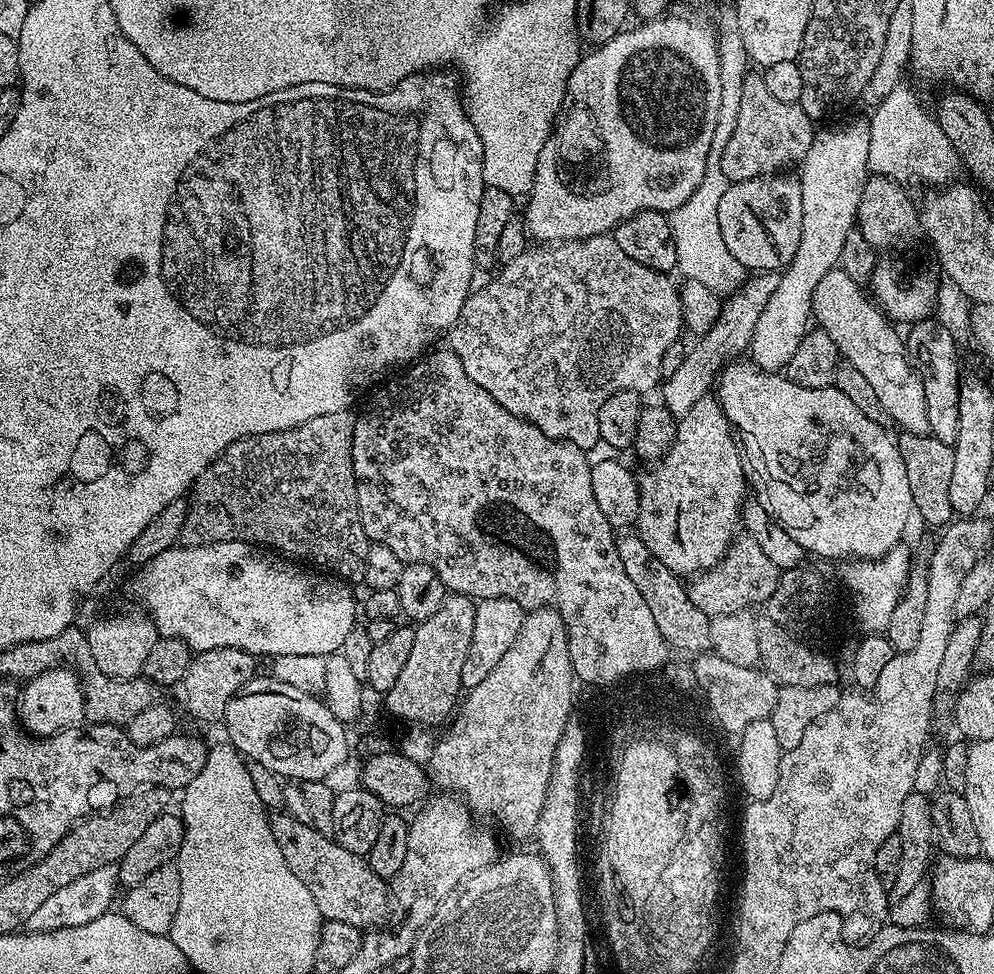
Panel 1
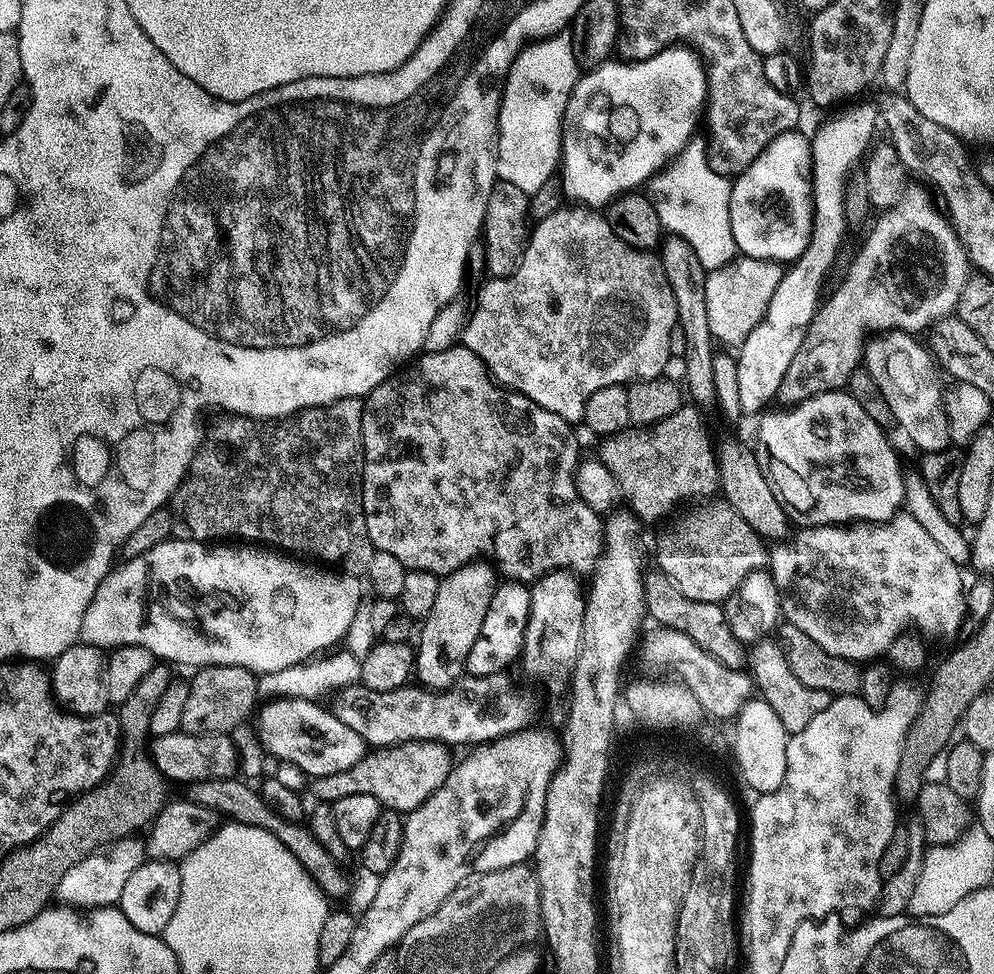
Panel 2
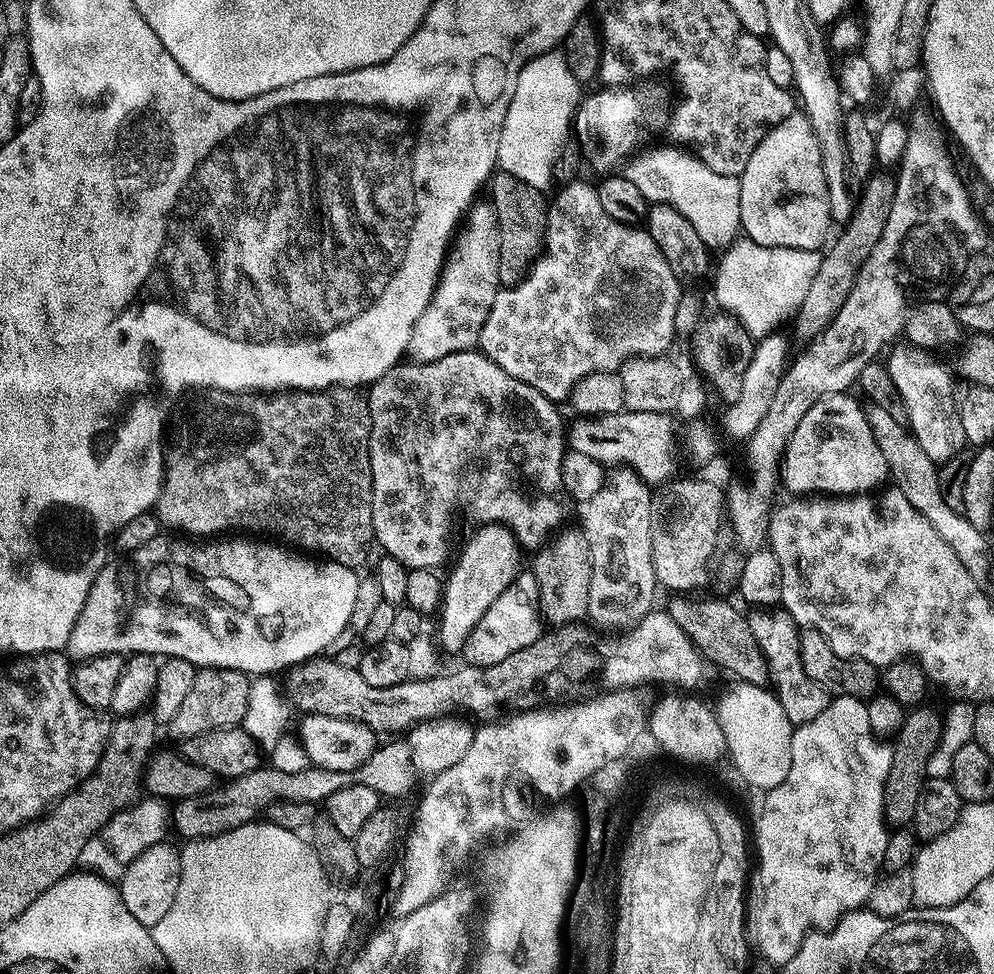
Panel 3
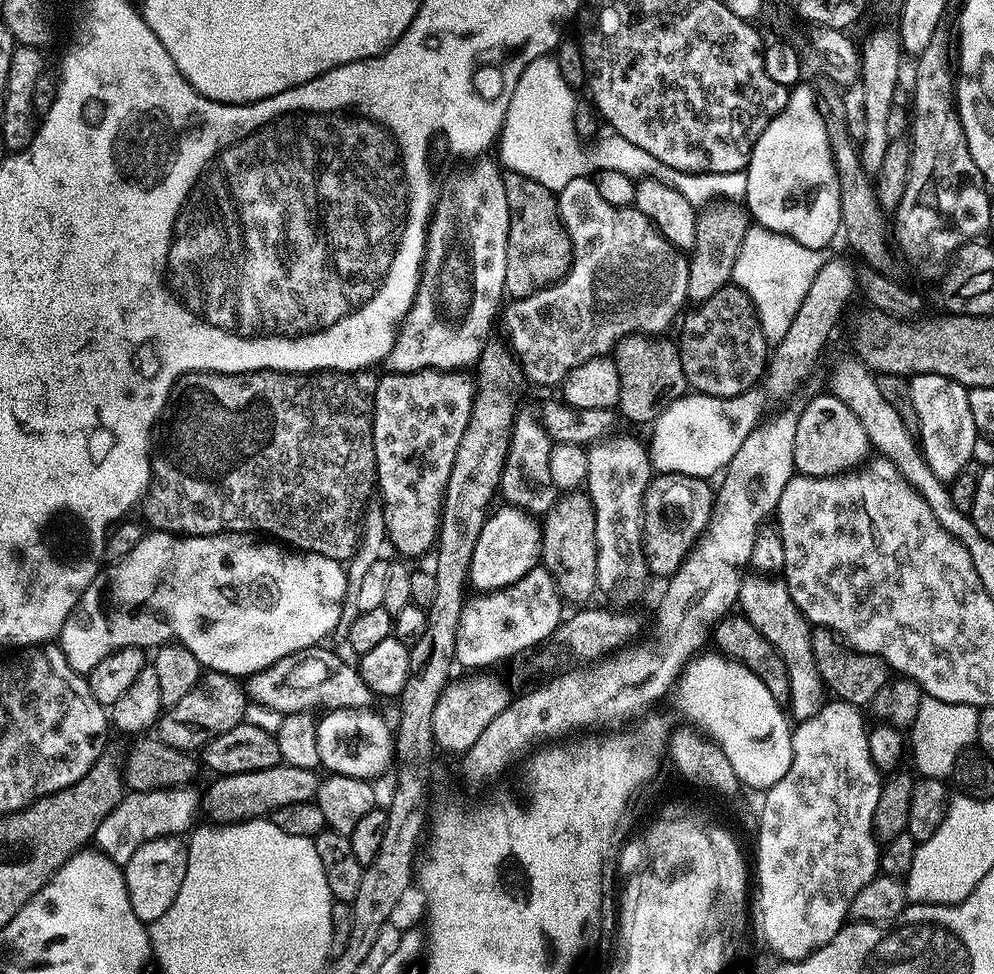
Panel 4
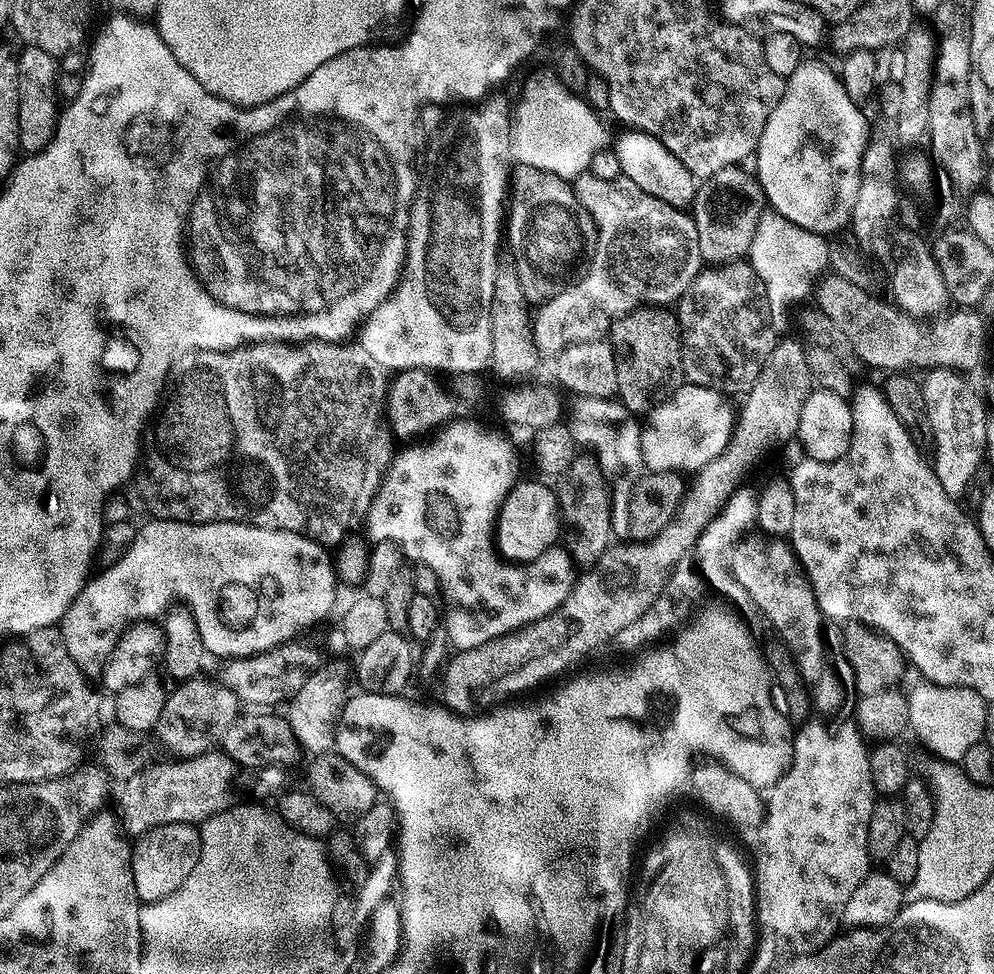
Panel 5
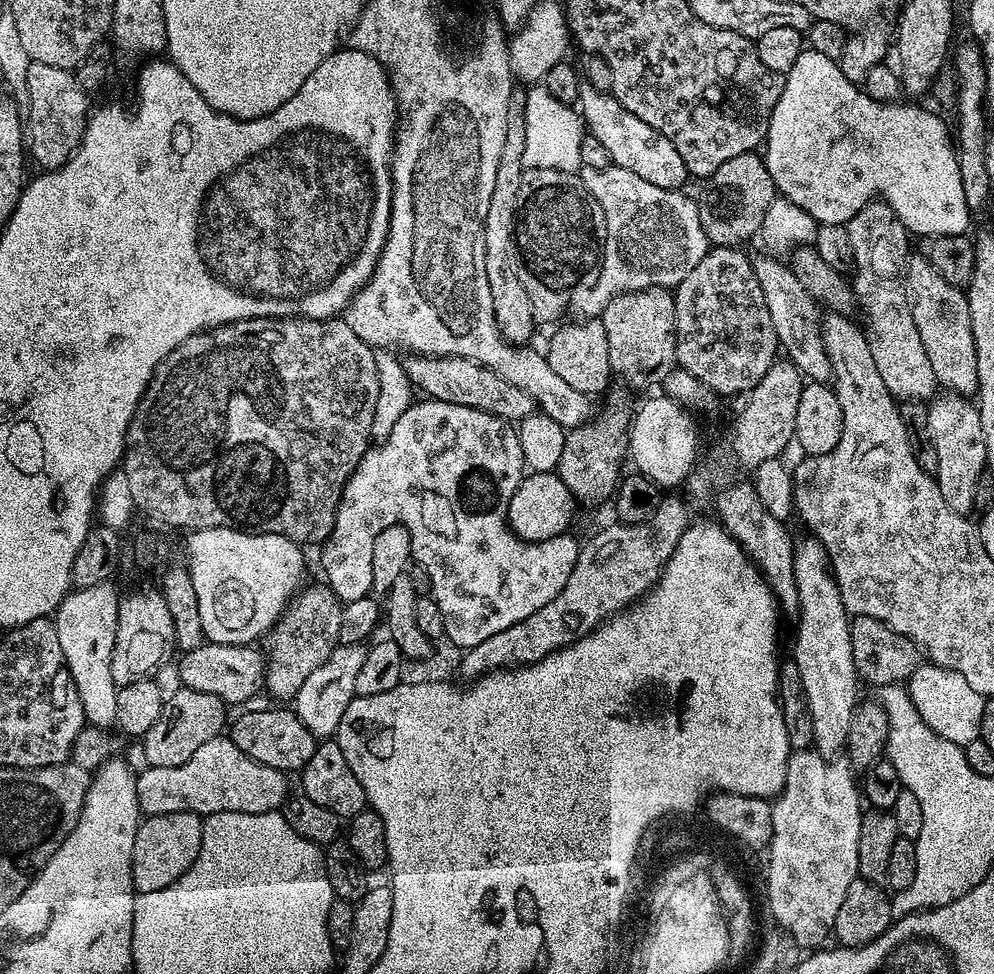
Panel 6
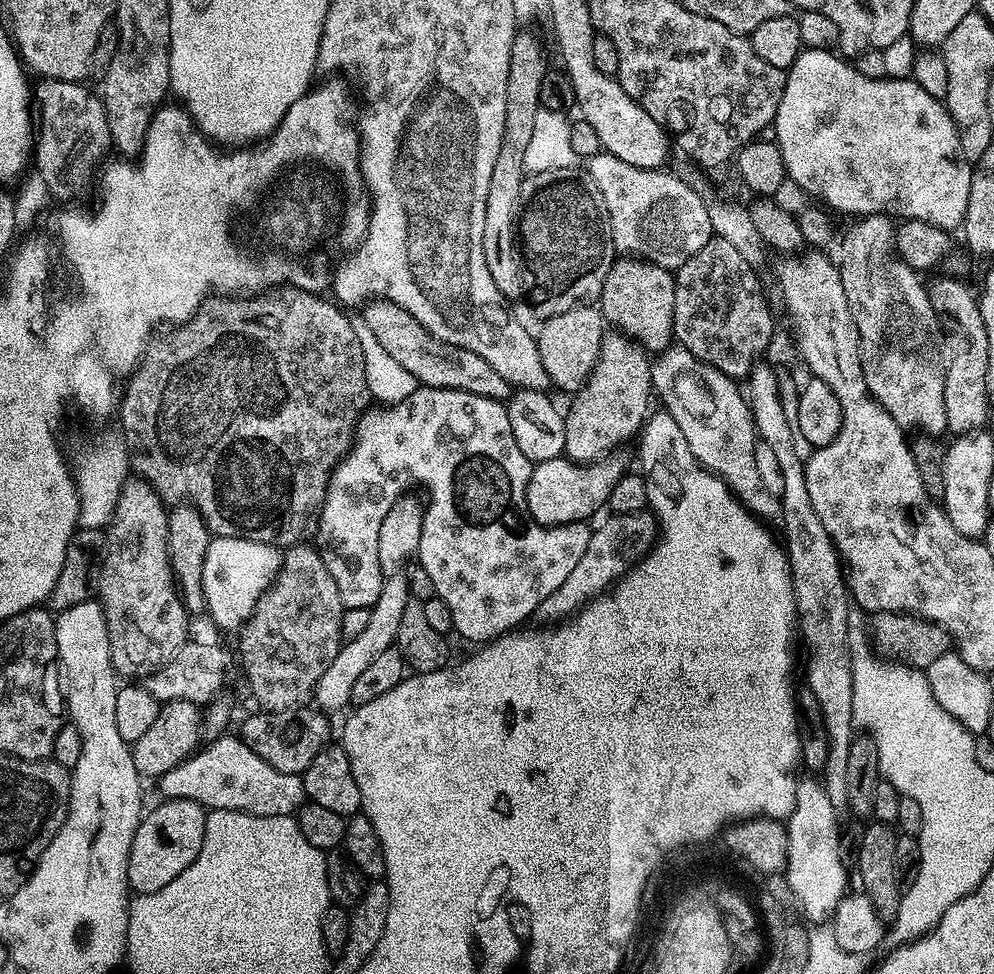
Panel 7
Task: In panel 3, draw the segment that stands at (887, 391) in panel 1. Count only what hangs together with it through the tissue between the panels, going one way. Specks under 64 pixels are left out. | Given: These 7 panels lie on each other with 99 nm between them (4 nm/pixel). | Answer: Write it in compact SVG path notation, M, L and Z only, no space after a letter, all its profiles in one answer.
M893 347L887 353L889 356L888 360L886 359L886 367L906 406L907 427L915 436L918 446L922 446L922 450L926 450L926 454L930 454L932 460L943 462L961 455L966 445L962 434L962 422L958 422L954 379L952 380L951 374L938 361L931 360L931 355L905 347Z

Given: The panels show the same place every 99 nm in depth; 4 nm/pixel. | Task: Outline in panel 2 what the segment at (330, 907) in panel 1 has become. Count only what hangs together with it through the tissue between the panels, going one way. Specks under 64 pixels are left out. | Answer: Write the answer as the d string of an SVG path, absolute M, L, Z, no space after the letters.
M237 778L238 780L232 779L201 780L199 784L191 785L187 789L187 799L193 800L194 803L200 804L203 808L209 808L214 814L220 815L221 812L224 818L231 818L235 823L258 826L262 830L274 834L274 838L278 838L278 842L282 842L282 846L286 846L286 850L290 850L290 854L294 854L294 858L298 858L298 862L310 874L313 882L324 891L325 896L335 898L335 896L346 895L348 876L344 873L343 867L345 865L326 851L322 842L318 842L318 838L314 838L312 831L303 823L282 818L261 798L259 791L251 783L240 778Z

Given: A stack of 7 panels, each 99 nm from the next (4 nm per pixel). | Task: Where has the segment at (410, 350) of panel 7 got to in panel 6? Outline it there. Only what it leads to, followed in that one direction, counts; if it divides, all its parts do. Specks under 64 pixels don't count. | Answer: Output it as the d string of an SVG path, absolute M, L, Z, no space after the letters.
M421 356L408 358L403 366L413 389L420 388L425 397L450 402L458 406L470 406L474 410L482 410L486 414L494 414L509 422L519 422L537 411L534 398L526 394L526 390L518 390L518 386L510 386L502 374L490 370L485 364L476 360L467 360L465 356Z

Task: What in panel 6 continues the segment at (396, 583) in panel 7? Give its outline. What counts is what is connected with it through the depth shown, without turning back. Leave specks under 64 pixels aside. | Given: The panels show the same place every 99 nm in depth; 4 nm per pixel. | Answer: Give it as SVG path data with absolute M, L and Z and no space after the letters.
M339 644L331 652L330 658L314 670L302 689L294 698L294 711L303 724L317 738L328 738L335 735L336 728L340 725L346 707L356 695L357 678L365 662L367 647L364 644Z

